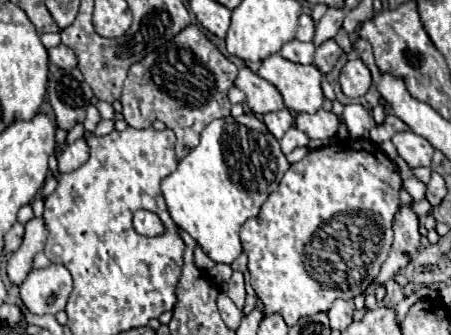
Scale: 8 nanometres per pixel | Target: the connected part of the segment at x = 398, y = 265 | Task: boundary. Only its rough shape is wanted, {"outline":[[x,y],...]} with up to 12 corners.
{"outline":[[413,208],[395,216],[393,246],[375,284],[409,264],[421,234]]}

